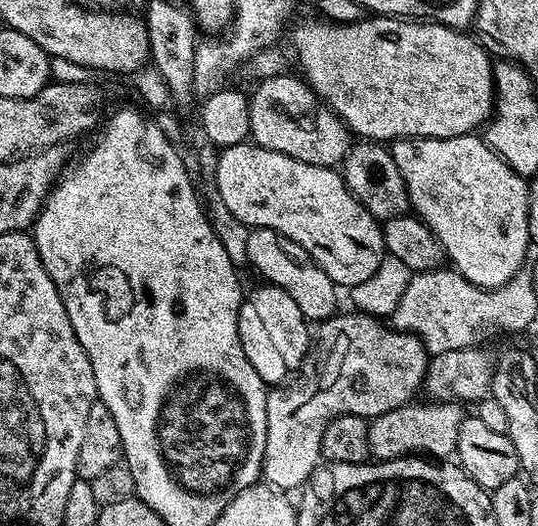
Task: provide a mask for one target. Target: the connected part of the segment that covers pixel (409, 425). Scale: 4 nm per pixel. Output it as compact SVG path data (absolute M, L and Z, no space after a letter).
M427 401L426 404L419 402L408 403L398 409L379 414L371 419L368 426L368 448L369 453L379 461L388 461L394 458L407 456L426 455L430 458L444 458L455 455L458 442L458 428L462 428L462 420L466 416L466 410L459 402L437 402Z

